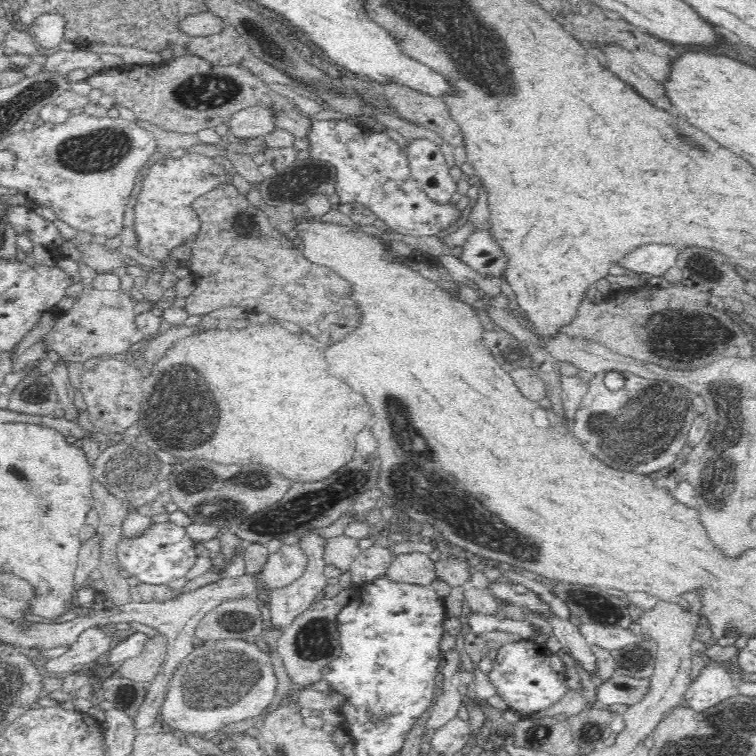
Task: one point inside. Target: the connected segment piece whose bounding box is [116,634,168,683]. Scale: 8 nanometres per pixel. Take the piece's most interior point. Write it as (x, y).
(144, 667)

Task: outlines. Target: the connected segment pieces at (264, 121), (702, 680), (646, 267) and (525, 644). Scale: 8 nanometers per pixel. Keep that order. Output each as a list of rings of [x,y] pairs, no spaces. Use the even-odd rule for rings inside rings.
[[[256,104],[239,110],[232,116],[230,121],[231,130],[240,138],[250,138],[258,134],[268,134],[276,128],[276,110],[272,106]]]
[[[705,659],[704,668],[689,683],[684,694],[684,704],[697,712],[704,712],[731,697],[737,686],[725,664]]]
[[[650,244],[636,248],[630,255],[621,258],[620,265],[630,272],[646,272],[661,276],[675,266],[681,247]]]
[[[522,639],[496,646],[496,656],[486,676],[496,690],[496,696],[510,707],[508,710],[531,716],[547,713],[551,706],[570,694],[566,670],[566,664],[558,653],[552,652],[540,642]]]

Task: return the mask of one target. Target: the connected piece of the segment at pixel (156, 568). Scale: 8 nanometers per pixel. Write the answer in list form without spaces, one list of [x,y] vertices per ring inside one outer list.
[[[171,521],[151,523],[140,534],[122,536],[116,544],[116,556],[121,568],[129,576],[138,578],[140,582],[166,585],[172,580],[185,576],[192,568],[198,556],[196,543],[190,532],[186,532],[184,527],[177,526]]]

